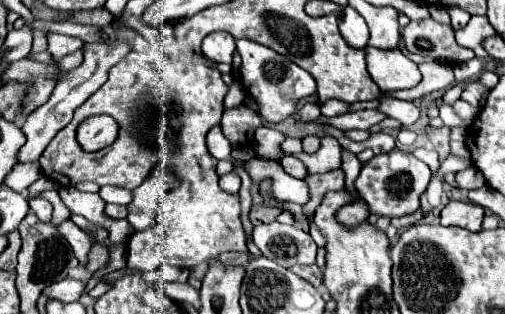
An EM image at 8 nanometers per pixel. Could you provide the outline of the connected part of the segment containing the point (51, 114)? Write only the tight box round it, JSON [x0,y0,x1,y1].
[19,41,131,161]

